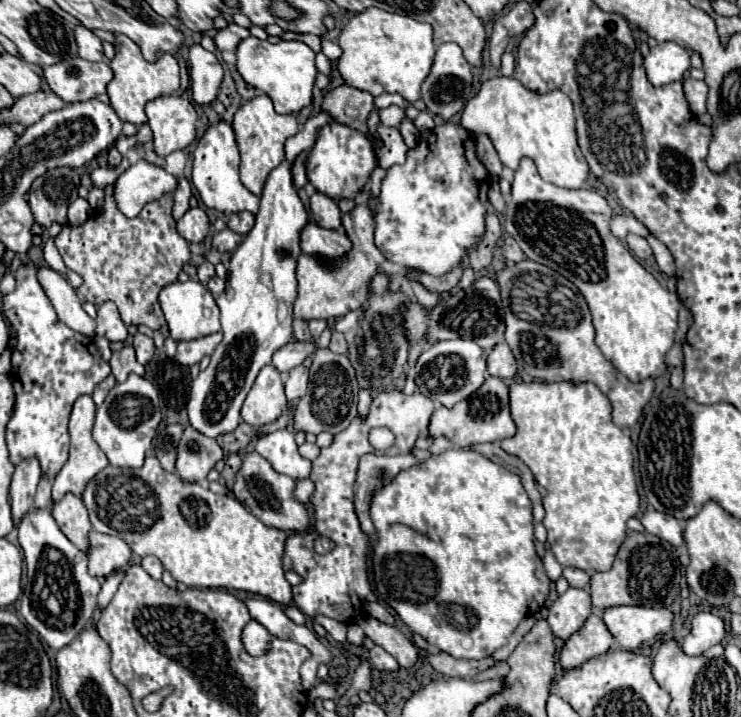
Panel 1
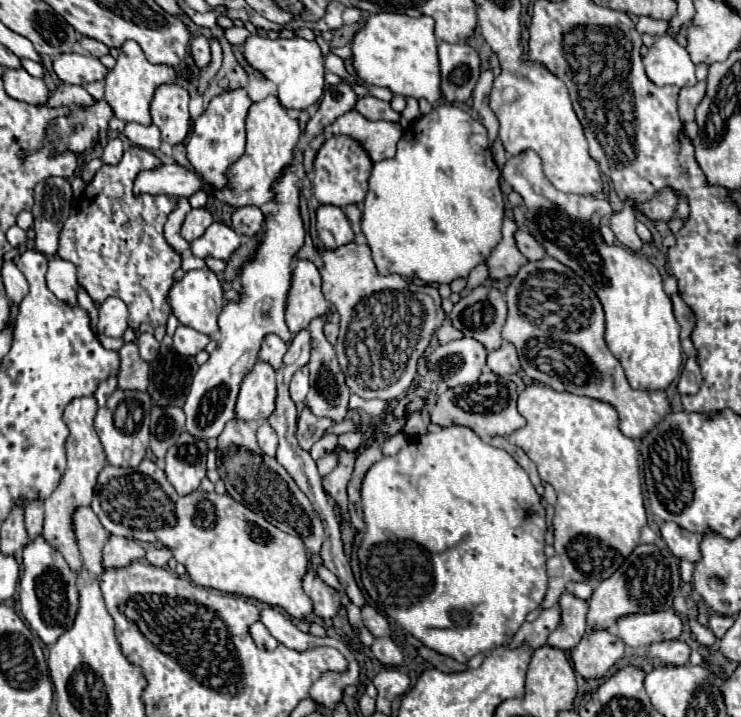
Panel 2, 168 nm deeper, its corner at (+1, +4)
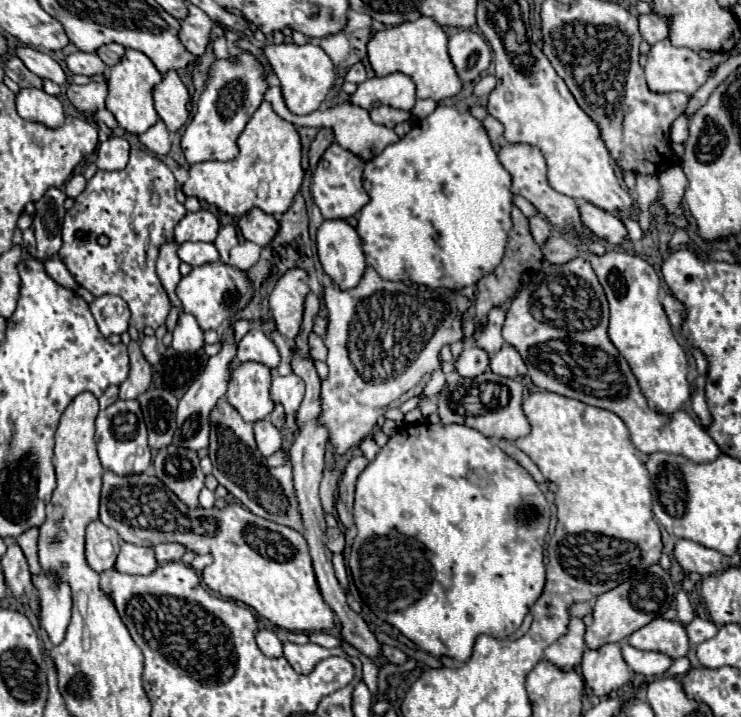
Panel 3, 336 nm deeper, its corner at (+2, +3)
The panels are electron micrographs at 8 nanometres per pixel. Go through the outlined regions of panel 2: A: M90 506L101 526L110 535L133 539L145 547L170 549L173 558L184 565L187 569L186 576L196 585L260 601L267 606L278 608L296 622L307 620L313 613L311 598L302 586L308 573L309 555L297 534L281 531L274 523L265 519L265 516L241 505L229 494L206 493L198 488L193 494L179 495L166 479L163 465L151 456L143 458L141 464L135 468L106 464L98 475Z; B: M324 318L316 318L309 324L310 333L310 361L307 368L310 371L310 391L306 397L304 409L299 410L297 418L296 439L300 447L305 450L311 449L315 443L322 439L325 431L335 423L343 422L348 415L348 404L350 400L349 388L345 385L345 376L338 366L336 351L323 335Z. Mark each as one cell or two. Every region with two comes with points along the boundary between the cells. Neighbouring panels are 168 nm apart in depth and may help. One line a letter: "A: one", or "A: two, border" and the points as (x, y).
A: one
B: two, border (307, 404), (316, 415), (328, 416), (334, 422)

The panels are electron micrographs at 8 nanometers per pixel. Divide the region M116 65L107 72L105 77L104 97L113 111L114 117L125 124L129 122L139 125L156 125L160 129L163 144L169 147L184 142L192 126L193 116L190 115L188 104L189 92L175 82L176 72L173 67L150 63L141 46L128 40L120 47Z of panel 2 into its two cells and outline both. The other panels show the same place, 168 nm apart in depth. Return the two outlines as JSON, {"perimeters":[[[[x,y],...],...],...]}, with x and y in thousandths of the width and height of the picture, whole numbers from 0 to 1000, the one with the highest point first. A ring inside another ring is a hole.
{"perimeters":[[[[173,56],[162,66],[161,79],[157,81],[157,91],[144,100],[142,107],[140,135],[152,155],[154,163],[163,166],[169,173],[174,170],[188,174],[205,174],[202,160],[202,145],[208,130],[215,119],[233,116],[238,110],[238,100],[233,93],[202,88],[190,64],[182,57]]],[[[238,114],[215,119],[208,130],[202,145],[202,160],[205,173],[216,180],[220,201],[228,205],[248,198],[254,192],[254,185],[259,176],[260,162],[256,160],[254,145],[256,144],[255,128]]]]}

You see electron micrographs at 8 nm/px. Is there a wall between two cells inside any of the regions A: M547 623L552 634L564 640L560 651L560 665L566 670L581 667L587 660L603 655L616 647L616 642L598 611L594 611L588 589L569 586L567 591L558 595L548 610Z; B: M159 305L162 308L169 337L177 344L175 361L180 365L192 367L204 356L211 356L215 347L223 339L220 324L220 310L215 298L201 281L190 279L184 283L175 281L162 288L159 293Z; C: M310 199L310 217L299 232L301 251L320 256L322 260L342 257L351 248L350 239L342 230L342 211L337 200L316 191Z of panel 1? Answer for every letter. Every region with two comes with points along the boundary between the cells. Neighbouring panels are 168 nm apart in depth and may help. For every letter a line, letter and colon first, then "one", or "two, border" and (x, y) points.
A: two, border (593, 610), (582, 624), (564, 640)
B: two, border (220, 331), (217, 330), (199, 338), (176, 343)
C: two, border (311, 218), (326, 228), (340, 228)

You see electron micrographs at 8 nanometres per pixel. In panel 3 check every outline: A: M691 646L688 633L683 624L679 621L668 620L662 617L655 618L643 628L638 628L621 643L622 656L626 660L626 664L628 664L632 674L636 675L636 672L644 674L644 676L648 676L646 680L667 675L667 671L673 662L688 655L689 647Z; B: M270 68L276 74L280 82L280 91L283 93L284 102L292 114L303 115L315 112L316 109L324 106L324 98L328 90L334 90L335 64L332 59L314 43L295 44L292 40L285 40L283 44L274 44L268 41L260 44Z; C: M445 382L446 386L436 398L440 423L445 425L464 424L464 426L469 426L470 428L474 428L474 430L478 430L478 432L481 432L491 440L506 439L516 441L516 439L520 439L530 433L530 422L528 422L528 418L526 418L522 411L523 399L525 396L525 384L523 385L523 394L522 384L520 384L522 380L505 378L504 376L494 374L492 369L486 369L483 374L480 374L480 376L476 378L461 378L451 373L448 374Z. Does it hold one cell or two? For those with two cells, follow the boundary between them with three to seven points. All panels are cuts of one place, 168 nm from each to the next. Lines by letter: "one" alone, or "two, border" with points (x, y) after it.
A: two, border (626, 640), (636, 648), (661, 651), (674, 660)
B: one
C: one

